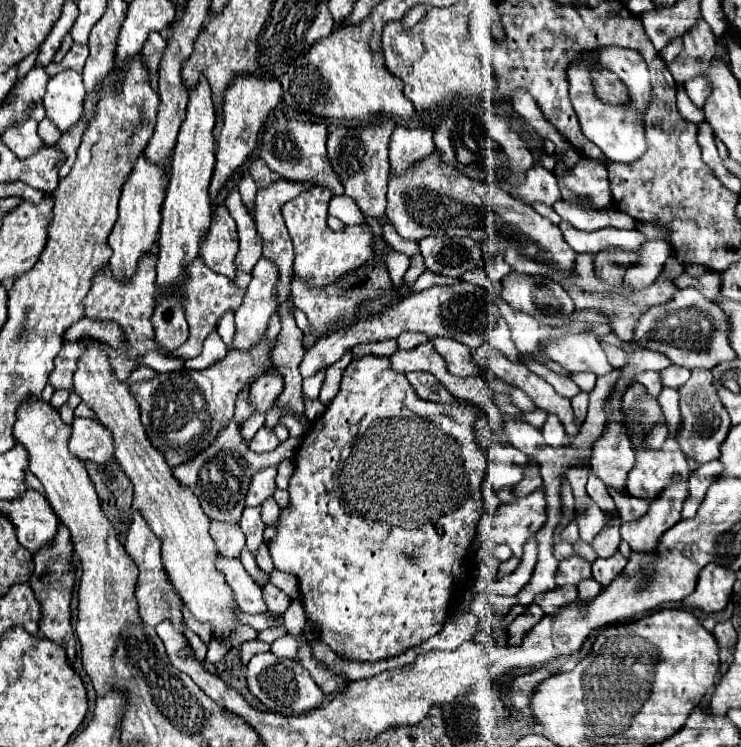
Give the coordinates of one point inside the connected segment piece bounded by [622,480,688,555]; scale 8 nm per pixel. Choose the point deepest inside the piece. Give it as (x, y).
(643, 535)

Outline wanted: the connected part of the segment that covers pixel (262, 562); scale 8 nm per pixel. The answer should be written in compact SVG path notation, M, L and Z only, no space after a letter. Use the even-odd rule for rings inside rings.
M262 543L262 545L258 547L258 553L256 553L256 563L258 563L258 567L260 567L262 571L266 571L266 573L270 573L270 571L274 569L272 559L270 559L270 555L268 555L268 545L266 545L266 543Z

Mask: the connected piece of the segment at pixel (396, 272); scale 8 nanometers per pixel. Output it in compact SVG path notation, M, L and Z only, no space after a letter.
M389 248L384 250L384 258L392 282L396 287L400 287L402 285L403 276L409 267L410 259L403 253L395 252Z

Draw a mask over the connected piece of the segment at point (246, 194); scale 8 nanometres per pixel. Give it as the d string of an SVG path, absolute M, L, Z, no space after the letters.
M244 173L244 175L238 179L238 189L240 189L240 195L242 195L244 205L246 205L246 207L248 207L248 205L252 205L252 203L254 203L254 197L256 197L258 187L256 187L254 179L252 179L248 173Z

